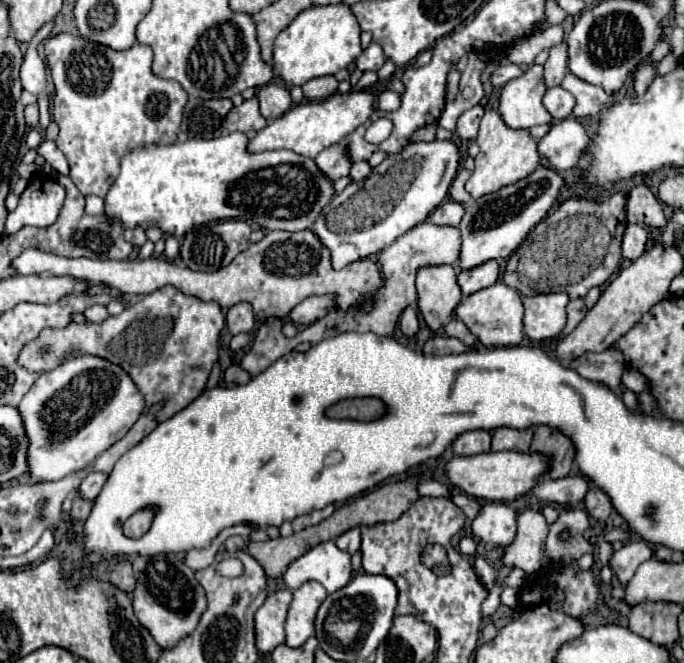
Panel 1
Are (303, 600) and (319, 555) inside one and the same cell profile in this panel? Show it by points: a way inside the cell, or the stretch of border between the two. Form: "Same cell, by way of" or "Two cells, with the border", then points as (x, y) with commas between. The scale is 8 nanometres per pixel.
Two cells, with the border (293, 591), (300, 588), (300, 586), (302, 586), (302, 584), (305, 584), (306, 582), (316, 581), (322, 584), (322, 586), (327, 590), (327, 595)

